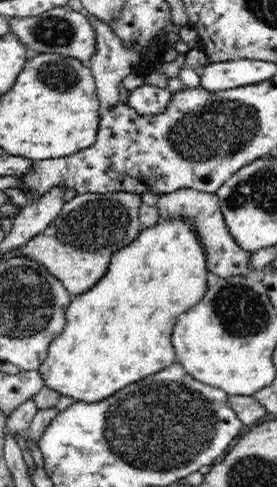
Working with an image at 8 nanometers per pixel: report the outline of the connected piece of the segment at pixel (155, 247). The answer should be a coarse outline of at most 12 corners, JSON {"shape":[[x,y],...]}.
{"shape":[[184,219],[143,227],[37,369],[99,403],[175,363],[209,287]]}

